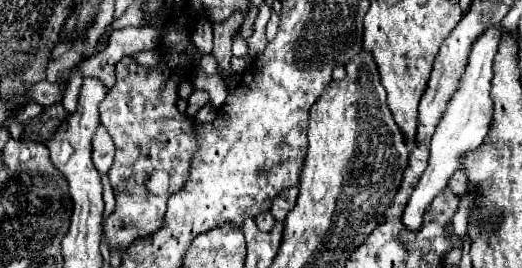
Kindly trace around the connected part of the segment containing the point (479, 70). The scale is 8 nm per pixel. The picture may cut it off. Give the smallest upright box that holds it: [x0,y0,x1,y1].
[401,25,503,233]

